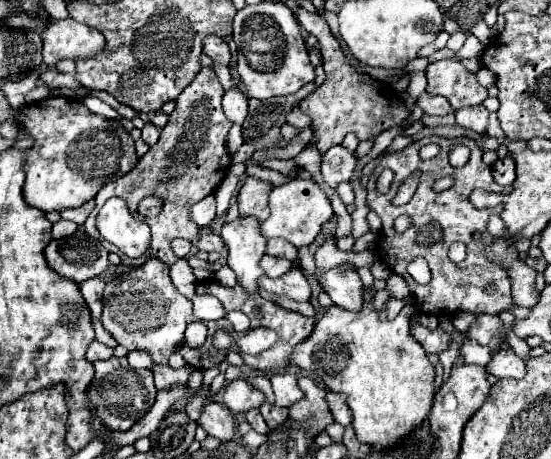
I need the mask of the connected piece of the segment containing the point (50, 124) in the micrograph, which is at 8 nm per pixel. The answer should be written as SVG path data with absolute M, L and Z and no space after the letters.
M46 97L38 103L24 105L18 111L18 123L32 133L34 145L28 151L26 159L26 181L24 181L24 199L28 205L48 213L48 211L60 211L64 207L78 207L84 205L90 199L96 197L96 193L112 179L122 177L130 169L134 169L138 157L134 151L134 141L130 139L128 131L112 119L106 119L102 115L96 115L88 111L82 103L76 99L66 97Z

